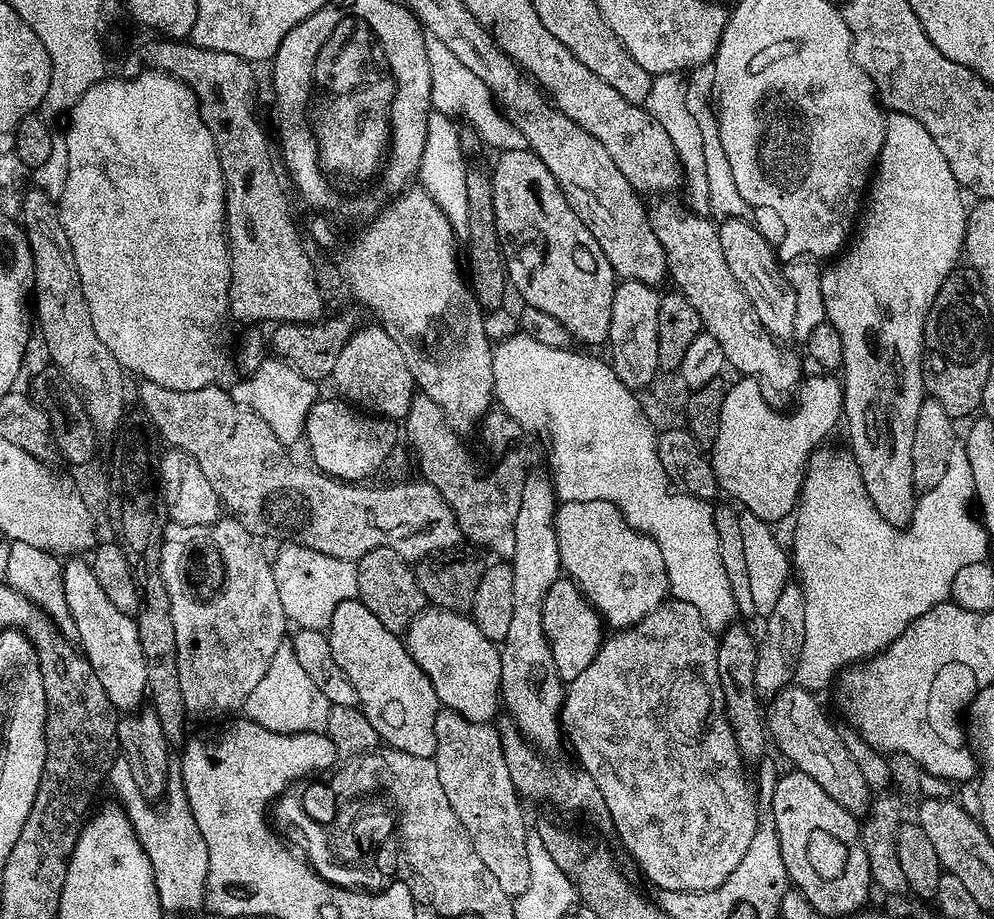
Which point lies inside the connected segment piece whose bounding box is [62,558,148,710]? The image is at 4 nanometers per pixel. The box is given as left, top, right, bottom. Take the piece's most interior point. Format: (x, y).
(109, 639)

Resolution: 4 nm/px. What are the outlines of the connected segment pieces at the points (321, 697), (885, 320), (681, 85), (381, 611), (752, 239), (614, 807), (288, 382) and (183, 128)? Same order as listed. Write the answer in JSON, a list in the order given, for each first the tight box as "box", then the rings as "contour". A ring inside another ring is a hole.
[{"box":[242,643,328,734],"contour":[[[291,643],[278,646],[274,658],[270,658],[270,670],[254,686],[250,698],[246,698],[242,712],[258,726],[266,726],[266,730],[274,730],[284,734],[295,732],[323,732],[328,722],[328,699],[318,686],[314,686],[311,678],[306,678],[306,670],[298,662],[298,657]]]},{"box":[820,112,968,526],"contour":[[[888,112],[880,159],[876,161],[874,175],[871,177],[870,187],[866,192],[866,207],[863,209],[858,231],[851,241],[850,247],[841,251],[829,263],[833,264],[829,268],[825,267],[820,273],[827,323],[832,324],[834,330],[838,330],[838,334],[842,338],[842,358],[844,359],[842,365],[842,373],[844,372],[844,376],[842,375],[844,390],[842,420],[844,424],[848,423],[848,440],[852,443],[850,455],[856,461],[857,467],[860,468],[866,491],[870,494],[875,509],[886,522],[899,526],[906,526],[910,523],[918,499],[918,493],[914,486],[914,470],[912,469],[912,451],[914,450],[912,420],[916,420],[916,404],[920,404],[920,397],[926,394],[924,387],[924,323],[934,298],[940,293],[942,282],[952,273],[953,268],[961,263],[964,250],[964,231],[968,225],[968,212],[966,204],[964,208],[964,200],[960,195],[962,195],[962,189],[950,170],[950,162],[946,162],[942,150],[938,150],[934,138],[930,138],[930,133],[926,131],[926,126],[922,126],[922,122],[918,122],[918,118],[910,118],[910,114]]]},{"box":[644,72,712,217],"contour":[[[667,72],[664,75],[655,77],[651,84],[650,94],[644,103],[648,113],[658,121],[659,125],[670,135],[671,142],[674,143],[675,152],[679,156],[682,182],[684,191],[686,190],[687,207],[691,208],[697,216],[709,217],[712,213],[710,206],[710,192],[707,189],[706,170],[708,160],[705,154],[705,146],[702,141],[702,132],[698,127],[698,122],[686,107],[686,86],[687,77],[679,72]]]},{"box":[355,548,426,634],"contour":[[[389,548],[370,550],[362,559],[355,561],[355,565],[358,570],[356,595],[366,610],[370,610],[370,614],[374,614],[374,618],[378,618],[386,630],[397,634],[407,633],[412,619],[426,607],[413,565]]]},{"box":[718,219,796,338],"contour":[[[728,219],[719,221],[718,231],[722,242],[722,255],[726,258],[726,266],[730,266],[730,274],[734,274],[746,298],[750,298],[754,314],[758,314],[762,326],[766,326],[770,335],[773,338],[791,337],[796,299],[790,282],[784,277],[784,268],[778,259],[777,249],[750,221]]]},{"box":[562,598,756,892],"contour":[[[675,598],[665,599],[650,614],[646,614],[637,624],[631,628],[621,628],[615,634],[609,635],[601,644],[600,650],[594,662],[578,674],[567,685],[562,711],[562,728],[572,739],[572,748],[576,751],[575,759],[579,767],[585,768],[598,782],[598,788],[605,798],[606,807],[613,819],[615,835],[620,835],[624,848],[636,859],[638,867],[644,871],[644,876],[660,890],[690,890],[701,892],[702,890],[714,890],[714,886],[722,886],[730,874],[734,874],[738,862],[754,839],[756,829],[756,801],[752,796],[752,788],[748,785],[748,772],[744,755],[738,750],[738,742],[734,736],[734,730],[728,721],[728,713],[724,711],[724,695],[722,694],[722,682],[718,678],[718,643],[717,633],[712,632],[706,622],[702,622],[702,614],[690,602],[682,602]]]},{"box":[230,358,318,446],"contour":[[[279,358],[261,359],[258,370],[247,373],[236,385],[230,388],[232,397],[234,397],[243,408],[248,408],[254,414],[258,414],[262,418],[262,422],[266,422],[266,426],[270,426],[270,430],[274,430],[276,437],[280,439],[281,444],[291,446],[296,439],[304,436],[304,427],[306,426],[306,418],[310,414],[310,410],[316,405],[318,399],[317,381],[306,378],[302,374],[298,374],[298,370],[291,368],[286,361]]]},{"box":[58,70,232,390],"contour":[[[140,70],[132,75],[136,76],[130,77],[129,80],[105,78],[98,81],[98,83],[90,86],[90,90],[86,90],[86,94],[82,94],[81,100],[73,106],[71,112],[67,113],[68,130],[66,129],[63,135],[66,142],[67,157],[69,158],[69,173],[66,176],[65,190],[58,201],[60,221],[62,222],[62,230],[66,230],[70,250],[74,254],[74,266],[78,266],[78,278],[82,282],[82,294],[86,298],[86,306],[90,310],[90,322],[94,322],[94,330],[97,332],[98,338],[102,338],[102,346],[106,346],[106,350],[110,350],[110,354],[114,354],[114,358],[118,358],[120,367],[124,369],[125,373],[132,375],[133,372],[136,378],[140,380],[158,382],[158,386],[166,386],[166,390],[202,390],[217,383],[216,375],[223,370],[224,359],[228,356],[227,350],[220,348],[224,344],[224,323],[230,320],[228,291],[232,281],[232,263],[228,257],[228,233],[224,218],[224,175],[222,174],[220,159],[216,153],[216,143],[200,116],[200,106],[196,102],[196,95],[192,92],[192,89],[178,78],[167,76],[164,72]]]}]

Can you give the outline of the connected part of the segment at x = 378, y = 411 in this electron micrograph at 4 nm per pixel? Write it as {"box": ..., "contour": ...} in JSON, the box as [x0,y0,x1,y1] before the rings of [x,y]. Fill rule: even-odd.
{"box":[330,326,414,422],"contour":[[[360,326],[352,333],[352,337],[346,342],[346,346],[342,346],[342,354],[338,354],[338,362],[334,362],[334,370],[330,380],[331,383],[336,383],[337,390],[341,392],[337,393],[347,403],[359,406],[361,409],[367,410],[369,413],[381,418],[400,422],[403,421],[404,416],[412,405],[412,397],[414,395],[412,375],[406,366],[406,358],[402,358],[402,350],[398,350],[394,338],[390,338],[390,334],[386,334],[384,328],[379,326],[371,327],[364,328],[364,326]]]}

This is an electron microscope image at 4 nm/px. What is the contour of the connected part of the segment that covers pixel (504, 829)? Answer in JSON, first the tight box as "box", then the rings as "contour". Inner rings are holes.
{"box":[434,710,530,896],"contour":[[[442,710],[436,716],[434,759],[442,790],[446,790],[458,822],[462,822],[470,842],[474,842],[478,858],[482,858],[482,863],[508,896],[520,896],[522,890],[530,886],[530,858],[526,854],[530,828],[524,825],[524,812],[520,809],[522,797],[516,792],[514,782],[510,782],[499,731],[491,723],[474,722],[457,712]]]}

